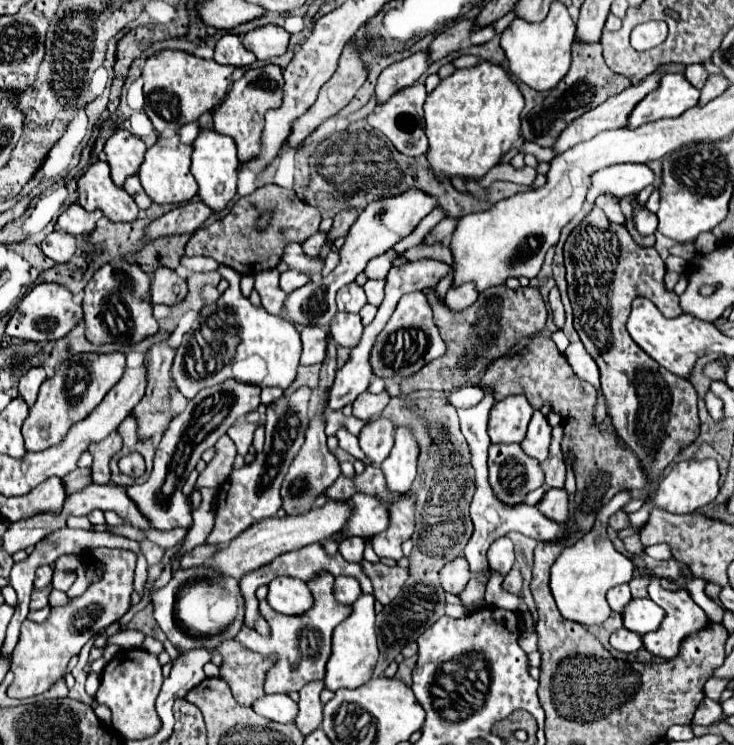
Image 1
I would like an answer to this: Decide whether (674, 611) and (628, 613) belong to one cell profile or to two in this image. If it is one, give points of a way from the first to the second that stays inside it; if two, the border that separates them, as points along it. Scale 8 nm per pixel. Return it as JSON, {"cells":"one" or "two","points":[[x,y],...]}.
{"cells":"two","points":[[643,636],[658,630],[665,617],[663,608],[655,604],[649,597]]}

